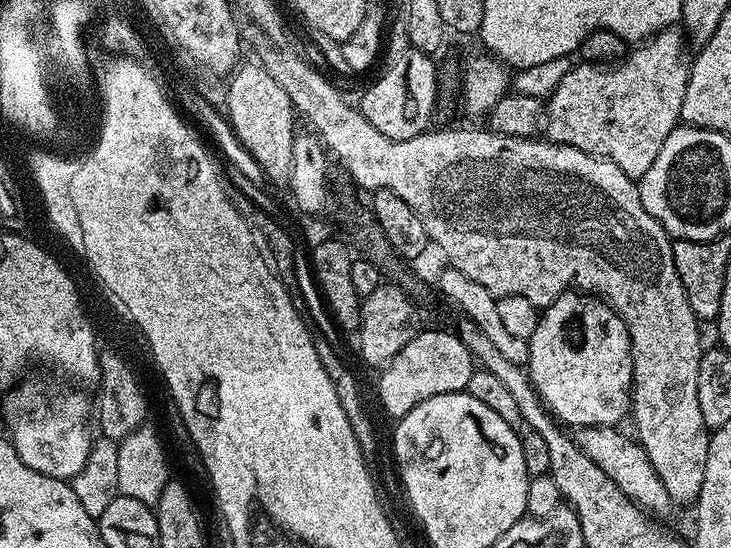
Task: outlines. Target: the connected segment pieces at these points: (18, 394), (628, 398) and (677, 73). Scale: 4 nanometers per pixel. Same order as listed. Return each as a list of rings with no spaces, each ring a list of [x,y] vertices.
[[[19,384],[2,400],[4,420],[8,423],[7,439],[30,470],[38,470],[38,474],[46,474],[50,478],[71,481],[78,470],[86,466],[86,458],[92,449],[94,436],[88,433],[89,397],[87,400],[72,388],[40,392],[36,384]]]
[[[569,290],[560,295],[553,304],[540,313],[538,330],[527,340],[528,342],[528,376],[532,384],[536,387],[536,393],[540,396],[541,403],[563,424],[572,424],[577,428],[603,428],[605,426],[619,425],[619,420],[629,415],[632,402],[632,350],[628,346],[628,331],[624,325],[624,320],[613,312],[608,304],[599,298],[589,298],[579,290]]]
[[[673,26],[663,28],[657,32],[655,36],[635,45],[627,54],[620,57],[619,60],[611,64],[590,64],[587,62],[577,63],[566,74],[566,78],[562,78],[562,82],[558,82],[558,86],[547,97],[546,111],[542,116],[542,132],[547,139],[553,144],[569,144],[583,152],[589,152],[595,156],[600,156],[604,160],[614,162],[614,166],[618,166],[618,170],[622,170],[622,174],[626,174],[631,180],[639,181],[646,174],[646,170],[650,170],[650,166],[654,166],[654,158],[658,158],[658,150],[662,150],[662,142],[666,142],[666,138],[678,126],[680,120],[680,111],[682,110],[682,98],[686,90],[686,82],[688,81],[688,70],[690,67],[689,57],[684,57],[684,40],[679,27]]]

